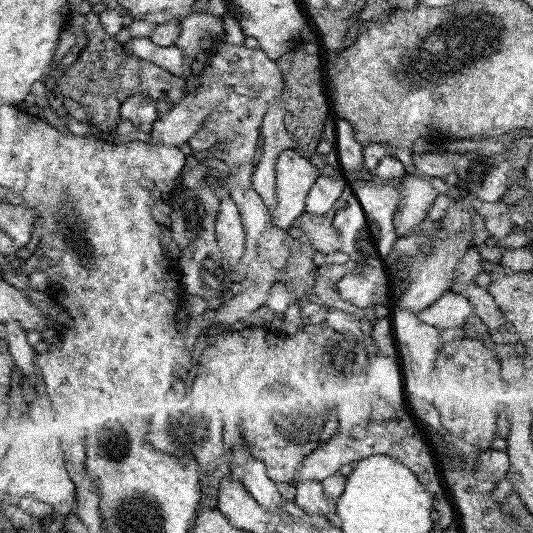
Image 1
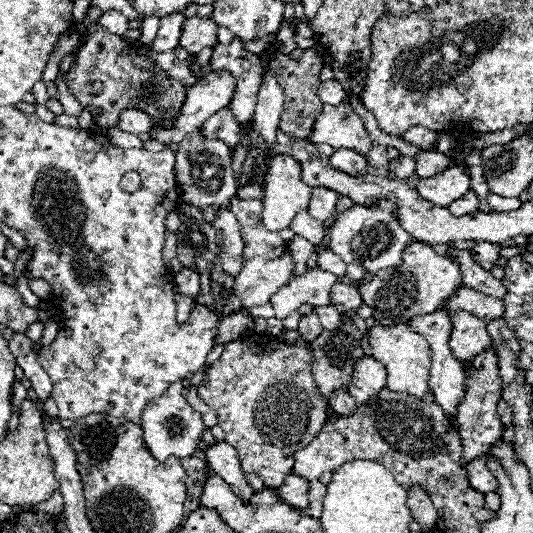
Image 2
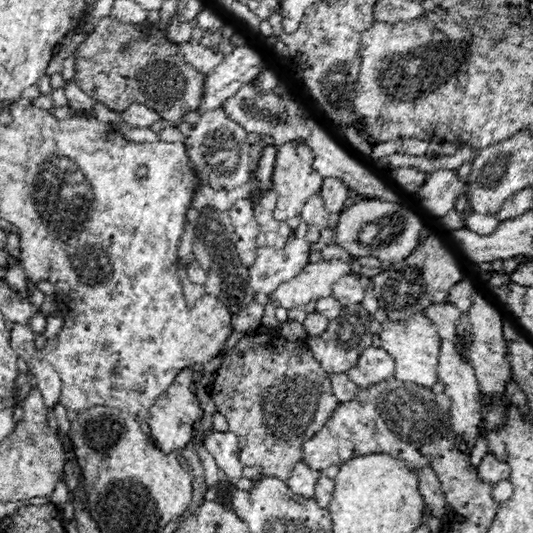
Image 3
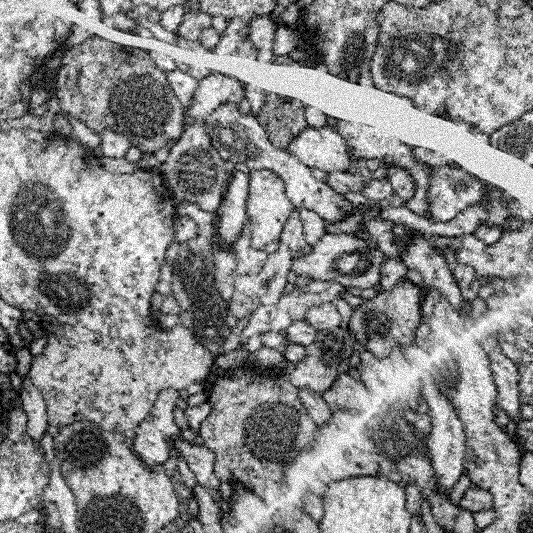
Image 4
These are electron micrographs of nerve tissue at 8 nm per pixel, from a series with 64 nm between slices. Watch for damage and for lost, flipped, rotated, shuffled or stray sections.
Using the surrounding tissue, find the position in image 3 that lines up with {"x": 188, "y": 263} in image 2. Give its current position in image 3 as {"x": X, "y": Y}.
{"x": 200, "y": 252}

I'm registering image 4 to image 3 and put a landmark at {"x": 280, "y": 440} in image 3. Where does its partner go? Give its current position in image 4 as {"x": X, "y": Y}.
{"x": 262, "y": 464}

